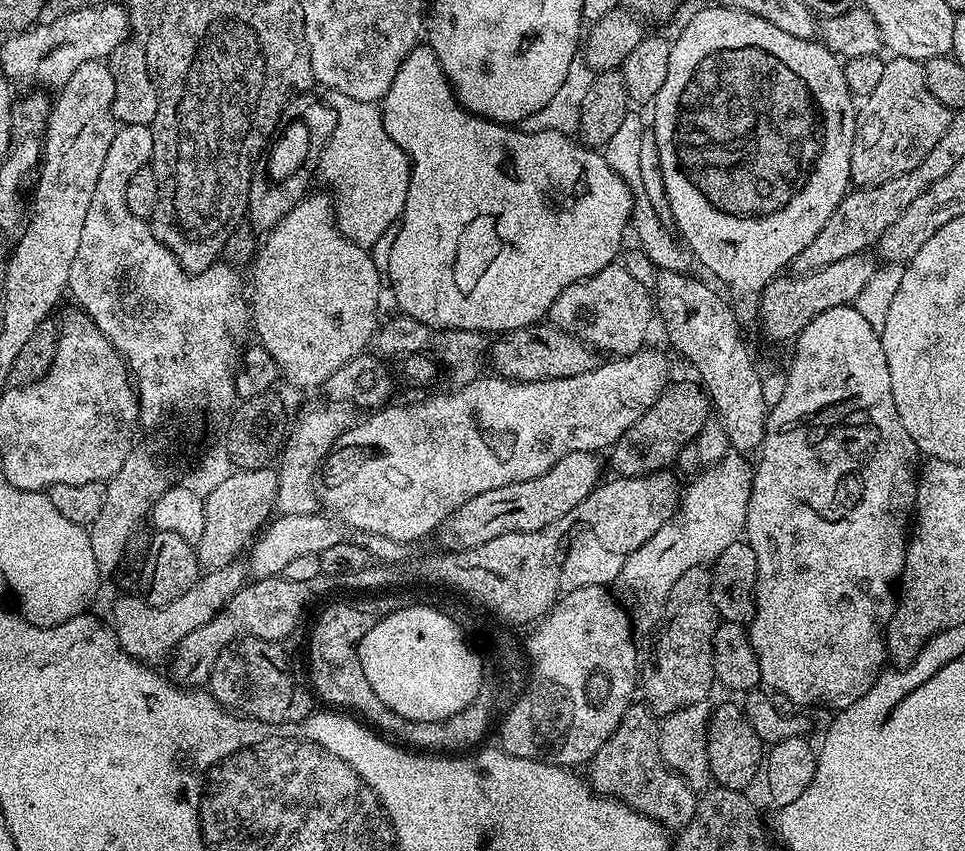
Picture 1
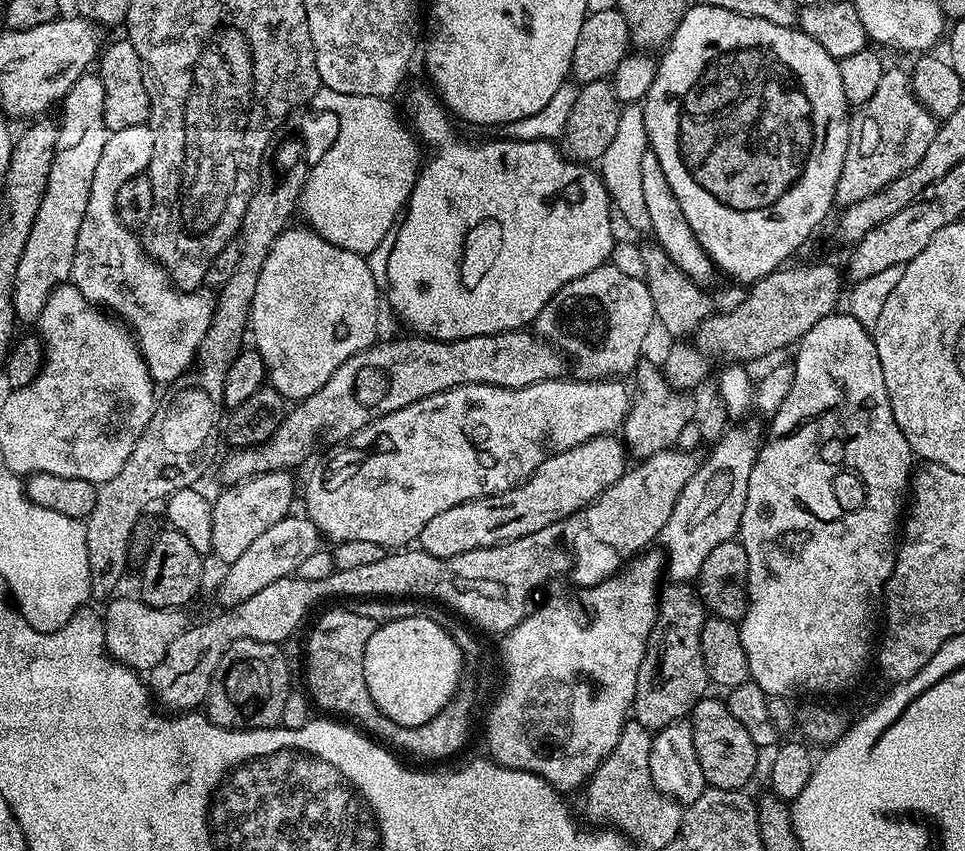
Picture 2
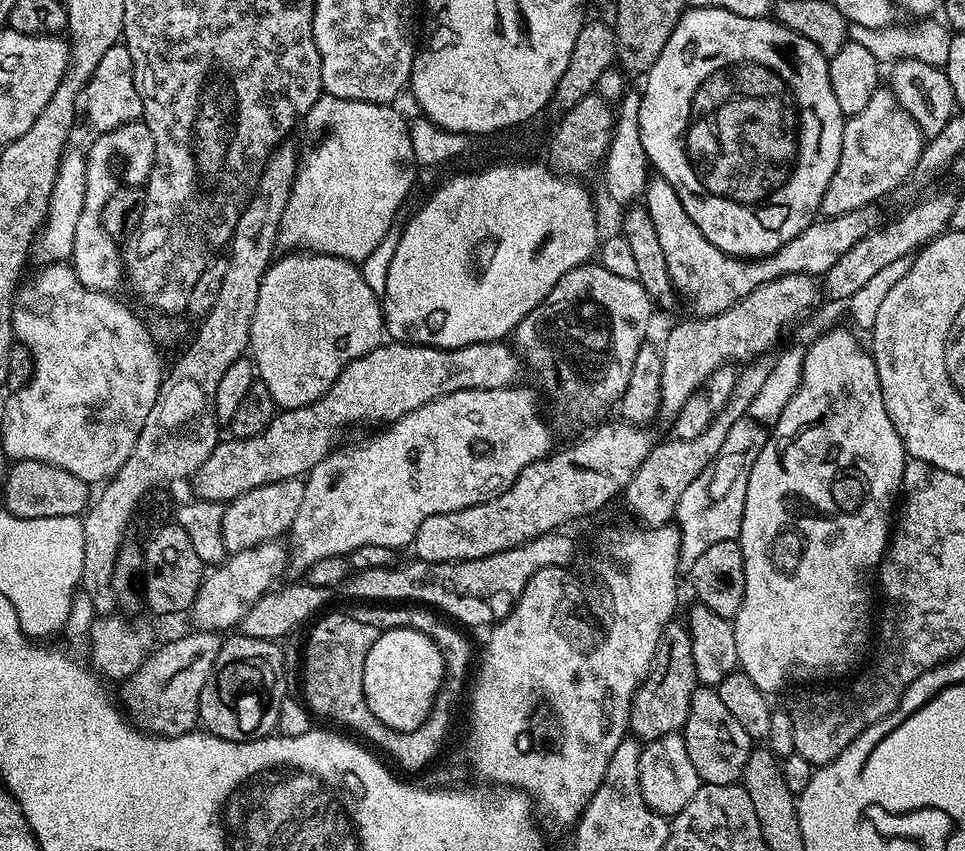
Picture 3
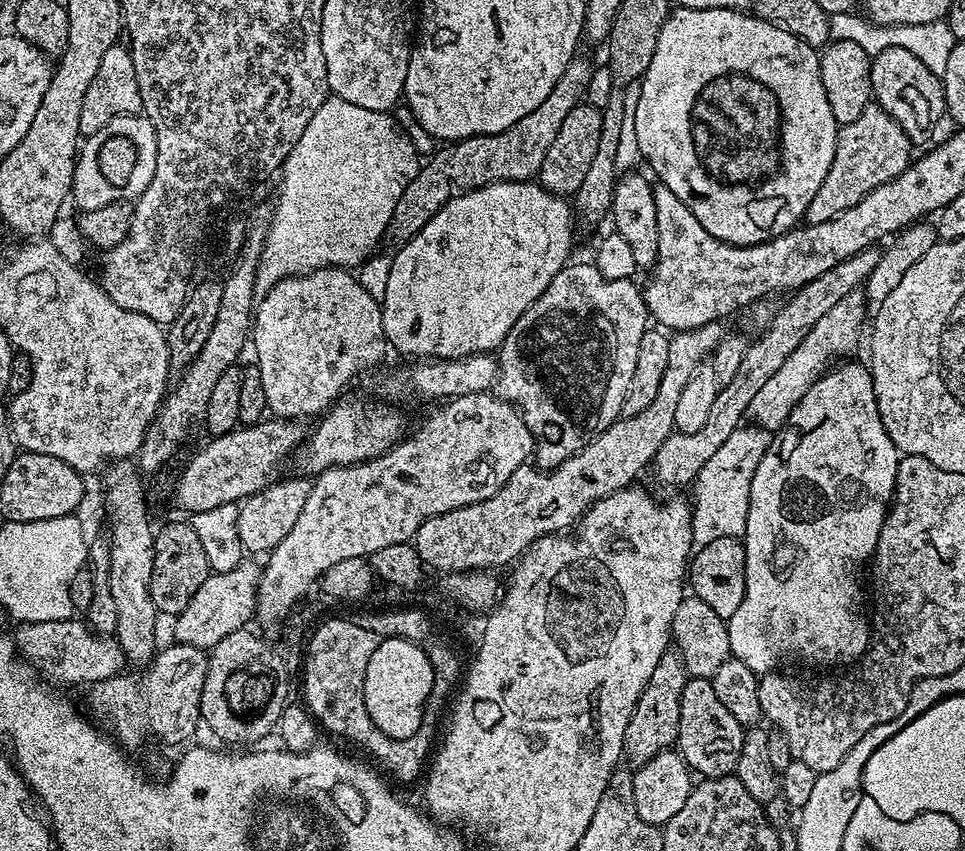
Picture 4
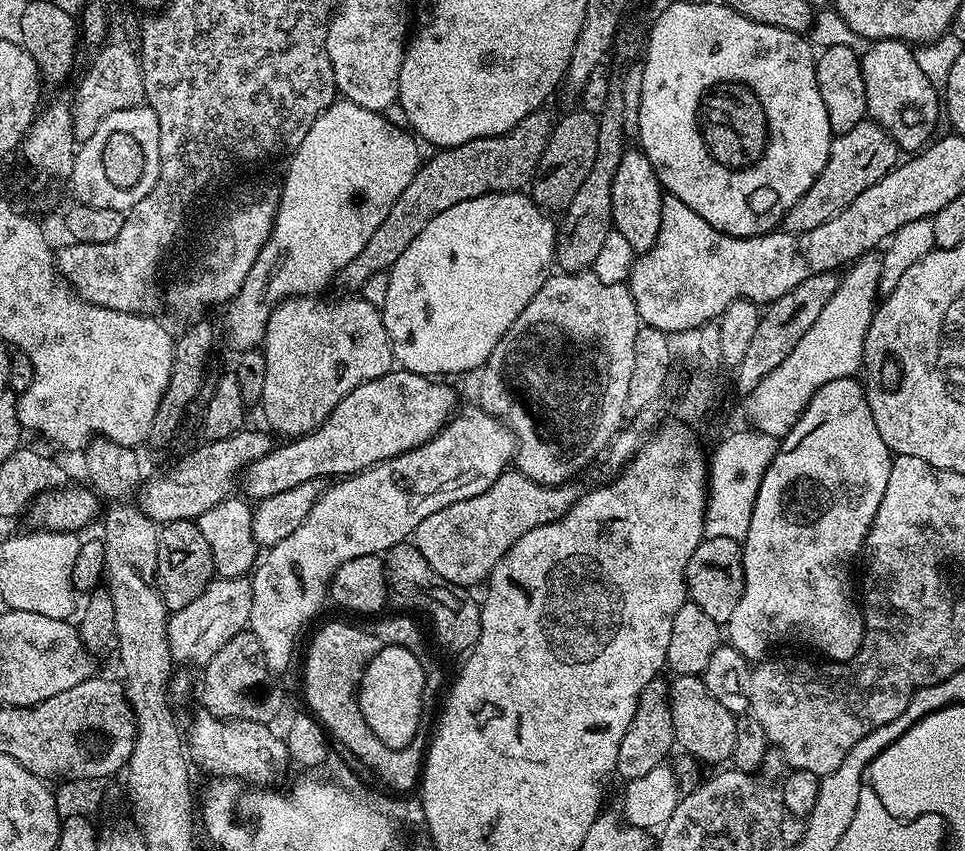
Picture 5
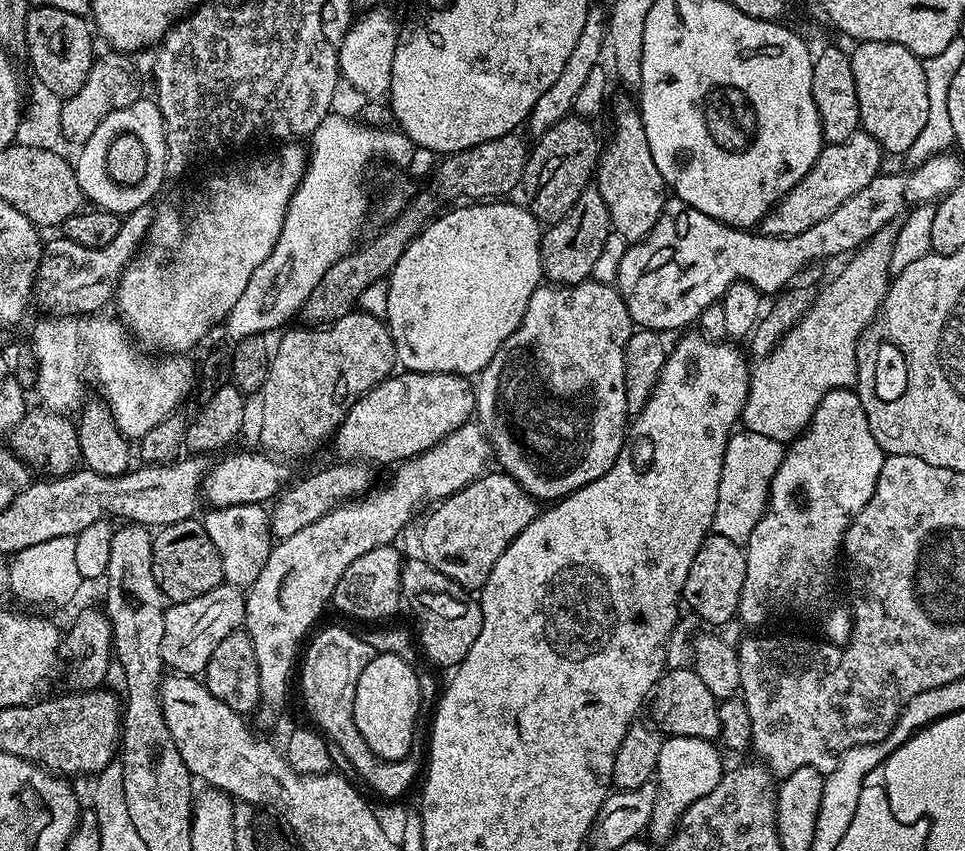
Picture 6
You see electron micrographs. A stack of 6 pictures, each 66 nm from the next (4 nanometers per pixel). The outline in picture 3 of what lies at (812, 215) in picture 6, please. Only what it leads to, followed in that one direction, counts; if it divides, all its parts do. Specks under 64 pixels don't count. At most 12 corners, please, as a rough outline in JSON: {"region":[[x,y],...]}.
{"region":[[891,87],[844,121],[820,216],[907,185],[926,137]]}

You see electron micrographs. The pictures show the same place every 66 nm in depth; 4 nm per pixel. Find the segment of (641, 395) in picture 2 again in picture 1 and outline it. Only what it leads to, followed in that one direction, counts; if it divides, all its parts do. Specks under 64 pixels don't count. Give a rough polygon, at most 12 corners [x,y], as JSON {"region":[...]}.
{"region":[[669,383],[612,445],[616,476],[675,465],[709,418],[699,383]]}

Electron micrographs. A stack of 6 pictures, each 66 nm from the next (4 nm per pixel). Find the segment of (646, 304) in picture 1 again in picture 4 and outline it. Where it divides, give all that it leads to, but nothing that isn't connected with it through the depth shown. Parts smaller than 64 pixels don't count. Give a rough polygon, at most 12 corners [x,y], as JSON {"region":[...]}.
{"region":[[569,262],[498,349],[495,395],[557,468],[621,419],[650,327]]}

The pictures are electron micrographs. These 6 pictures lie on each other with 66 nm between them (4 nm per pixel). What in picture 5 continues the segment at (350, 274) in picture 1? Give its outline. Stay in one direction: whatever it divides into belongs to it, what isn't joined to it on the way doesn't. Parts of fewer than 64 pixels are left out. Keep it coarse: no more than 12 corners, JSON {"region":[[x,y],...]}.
{"region":[[359,295],[292,296],[264,330],[259,407],[307,436],[393,371]]}

